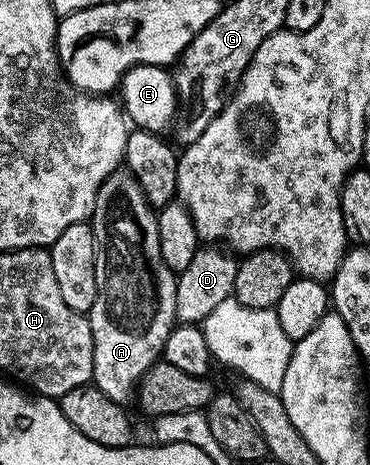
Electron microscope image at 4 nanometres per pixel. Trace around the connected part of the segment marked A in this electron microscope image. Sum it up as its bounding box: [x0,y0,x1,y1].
[89,169,177,404]

